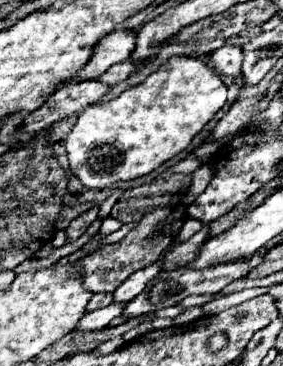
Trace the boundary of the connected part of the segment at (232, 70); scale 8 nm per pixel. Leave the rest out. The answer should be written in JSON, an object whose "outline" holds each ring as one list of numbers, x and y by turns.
{"outline":[[223,45,221,49,211,53,211,67,215,67,219,73,237,79,241,75,241,63,243,63,243,49,237,45]]}

